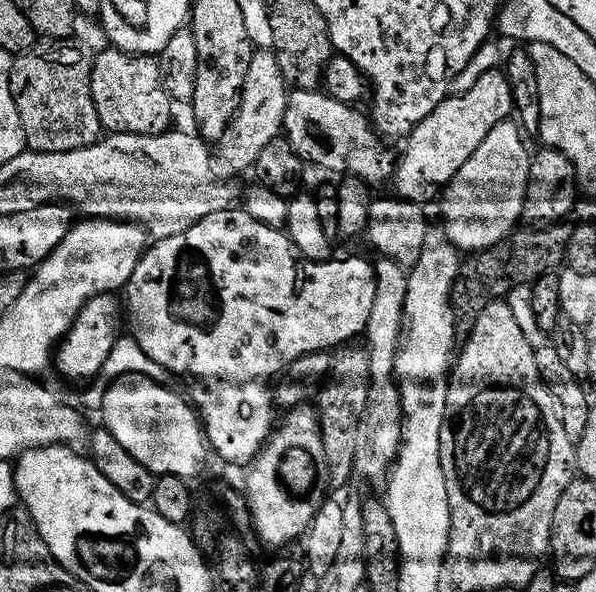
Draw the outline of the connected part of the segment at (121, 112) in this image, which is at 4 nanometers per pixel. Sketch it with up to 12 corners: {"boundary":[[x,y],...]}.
{"boundary":[[105,47],[91,99],[109,133],[170,128],[174,102],[152,56]]}

